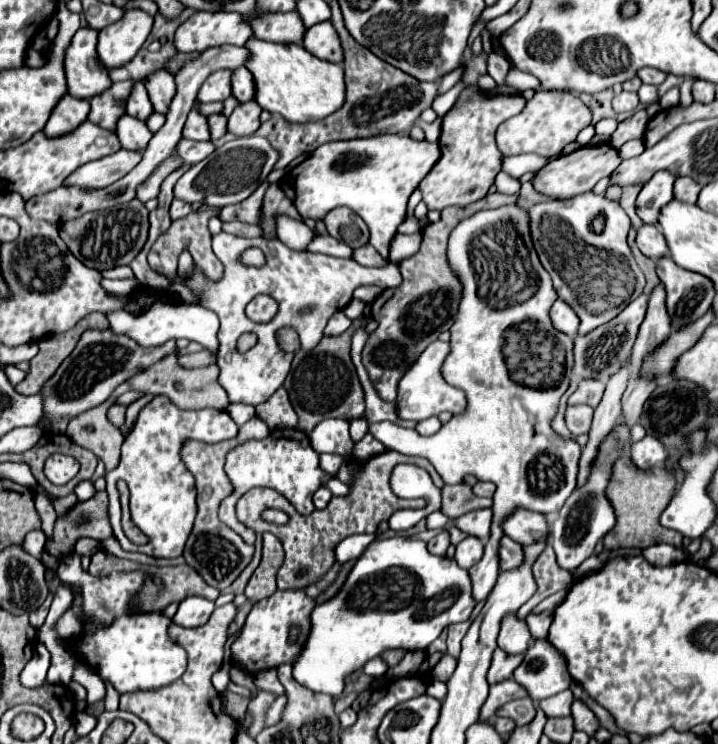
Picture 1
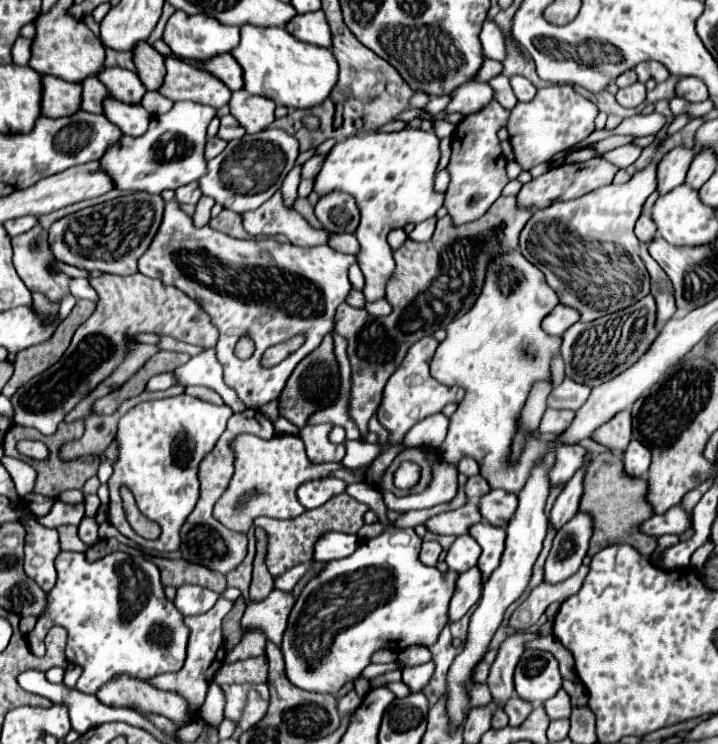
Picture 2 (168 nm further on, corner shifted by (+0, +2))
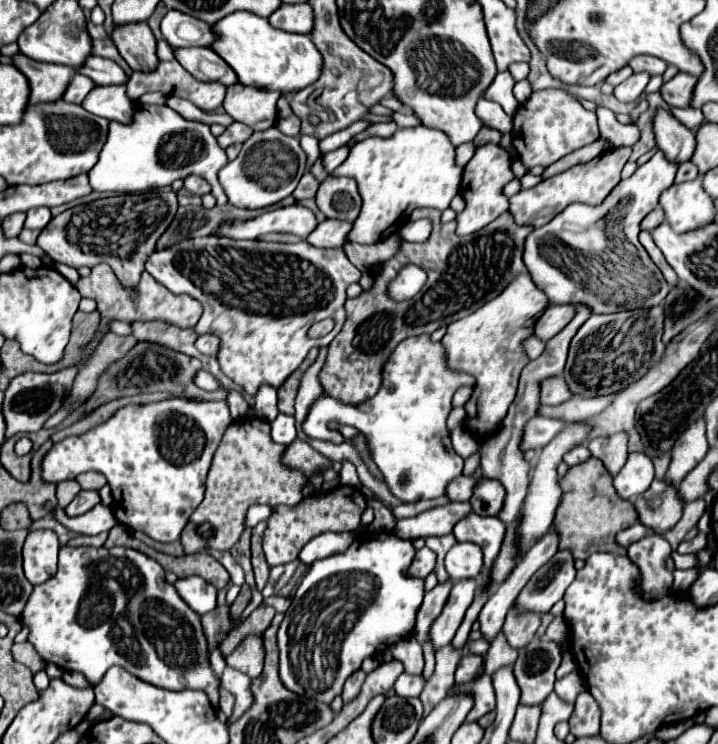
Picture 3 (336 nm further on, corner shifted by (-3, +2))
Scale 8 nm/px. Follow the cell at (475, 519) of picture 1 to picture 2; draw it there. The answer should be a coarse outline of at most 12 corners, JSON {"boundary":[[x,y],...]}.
{"boundary":[[465,503],[431,517],[425,527],[437,535],[465,535],[481,523],[479,507]]}

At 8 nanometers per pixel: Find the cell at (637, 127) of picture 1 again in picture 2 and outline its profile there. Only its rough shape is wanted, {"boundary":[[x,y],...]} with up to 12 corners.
{"boundary":[[613,135],[597,143],[597,151],[633,143],[633,135]]}

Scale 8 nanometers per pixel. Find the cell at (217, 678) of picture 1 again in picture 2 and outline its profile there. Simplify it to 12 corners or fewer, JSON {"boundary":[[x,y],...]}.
{"boundary":[[209,683],[199,715],[209,725],[219,725],[225,705],[223,689]]}

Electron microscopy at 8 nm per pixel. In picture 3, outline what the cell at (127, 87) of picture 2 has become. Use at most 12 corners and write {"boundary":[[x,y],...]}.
{"boundary":[[90,55],[78,73],[96,85],[128,83],[110,59]]}

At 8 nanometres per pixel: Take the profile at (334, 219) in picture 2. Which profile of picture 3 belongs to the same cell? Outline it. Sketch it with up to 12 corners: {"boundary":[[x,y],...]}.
{"boundary":[[328,175],[316,191],[326,217],[352,223],[360,213],[354,179]]}

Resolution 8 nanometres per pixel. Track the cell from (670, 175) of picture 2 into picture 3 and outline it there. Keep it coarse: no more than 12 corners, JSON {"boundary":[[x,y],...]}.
{"boundary":[[656,109],[656,145],[684,163],[696,137],[670,111]]}

